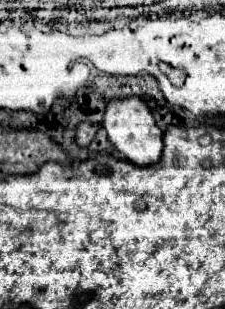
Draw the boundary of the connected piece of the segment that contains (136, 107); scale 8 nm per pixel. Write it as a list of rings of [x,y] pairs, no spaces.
[[[127,97],[127,99],[111,99],[105,109],[103,127],[107,131],[109,141],[115,145],[115,149],[131,163],[135,165],[151,165],[159,161],[163,151],[163,131],[155,125],[155,119],[149,111],[149,107],[139,97]]]

